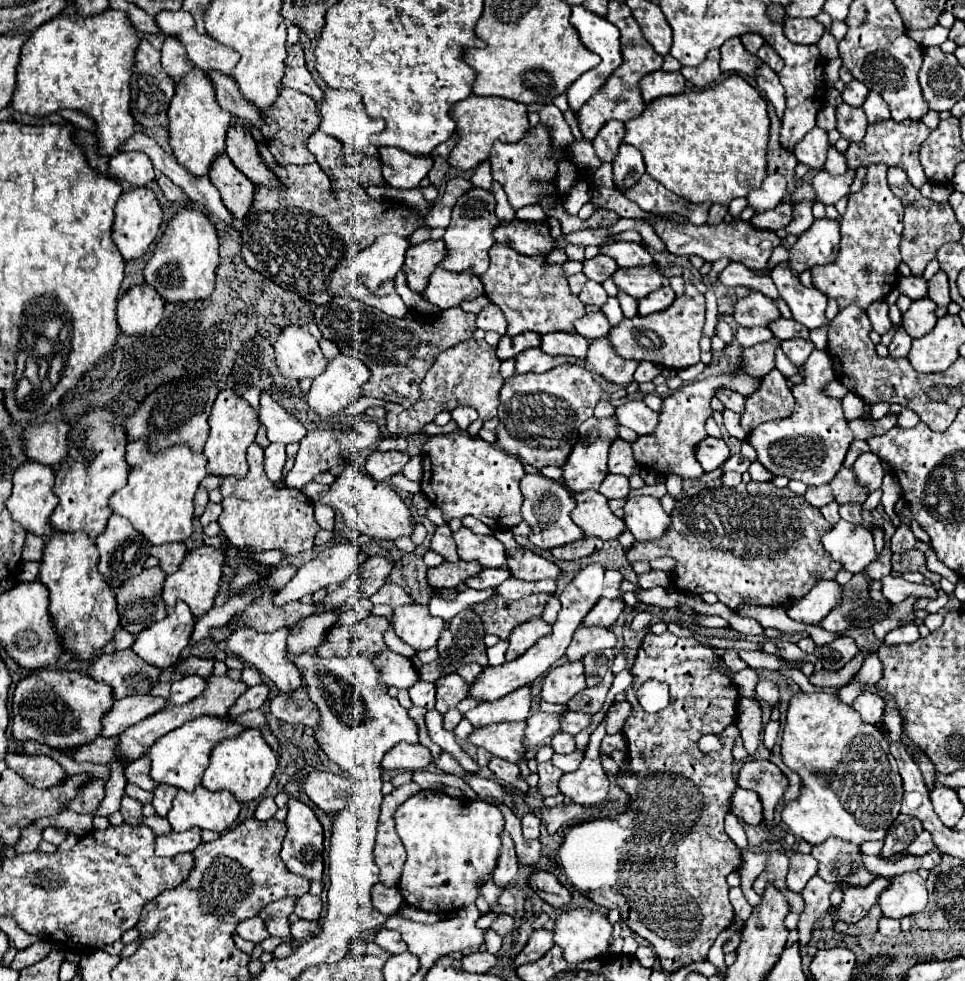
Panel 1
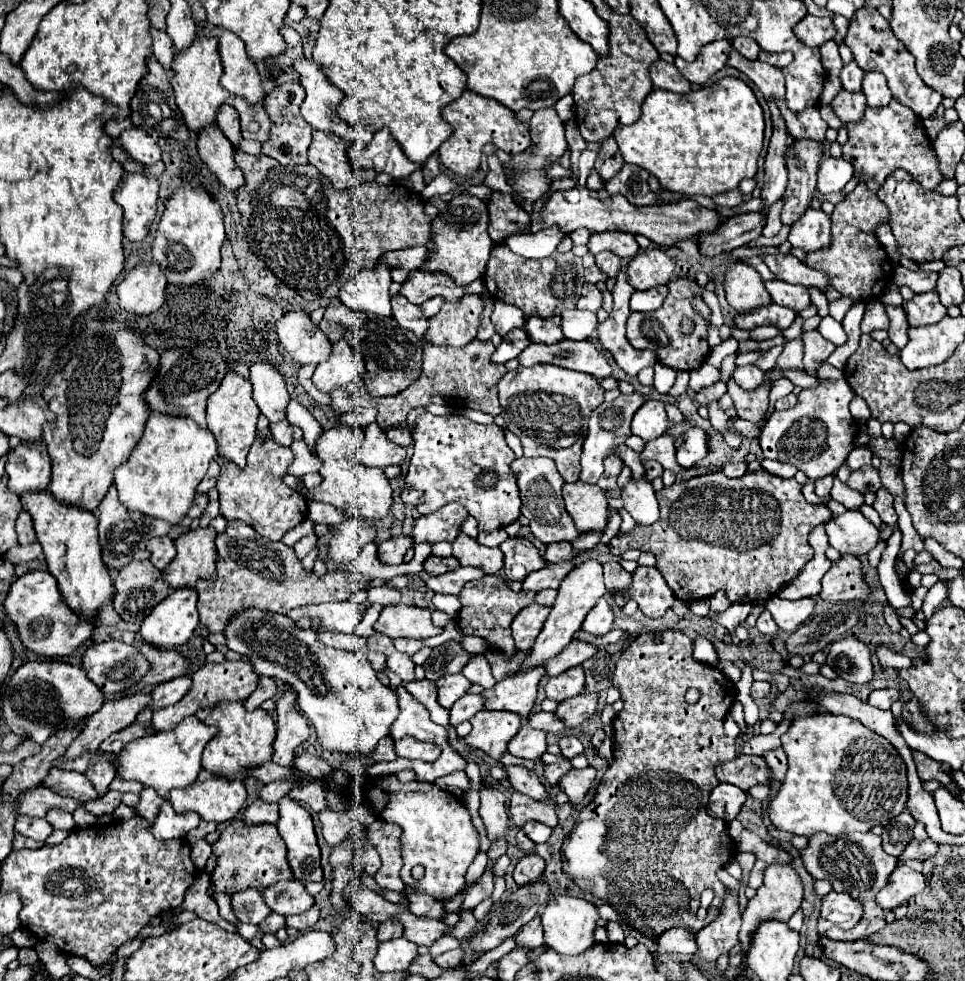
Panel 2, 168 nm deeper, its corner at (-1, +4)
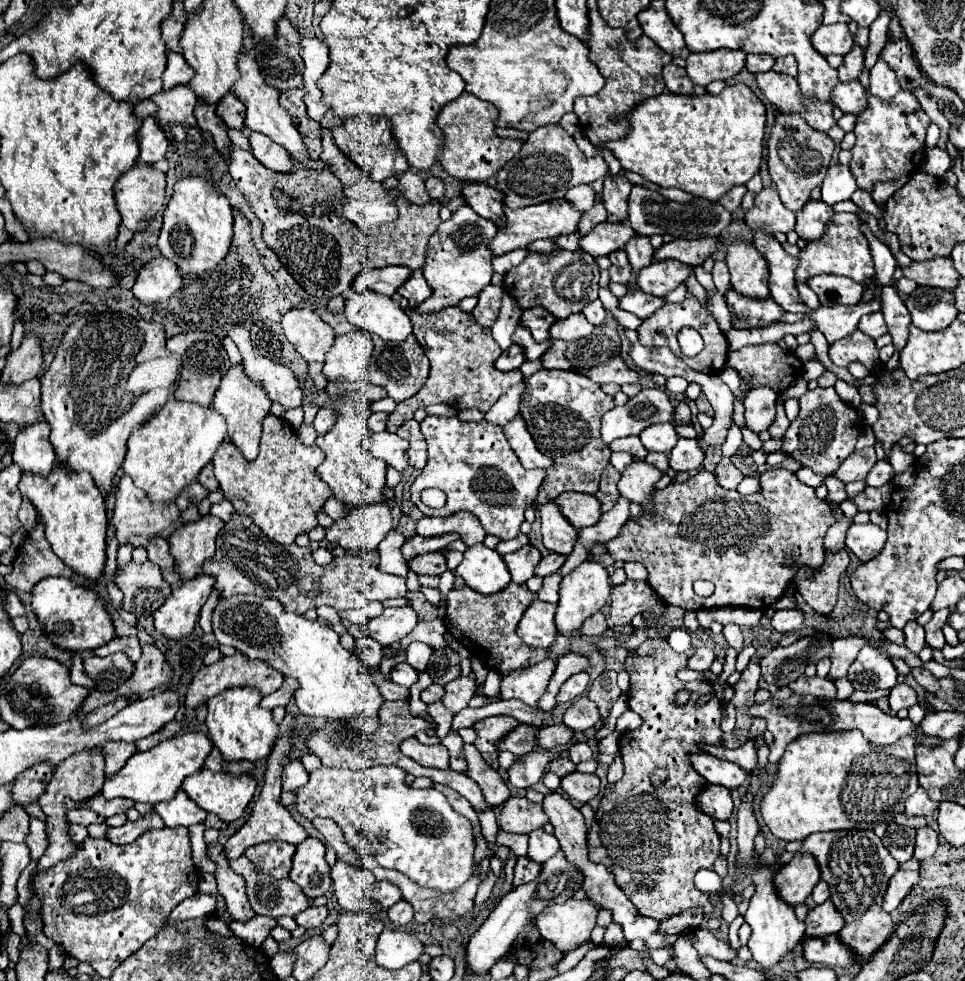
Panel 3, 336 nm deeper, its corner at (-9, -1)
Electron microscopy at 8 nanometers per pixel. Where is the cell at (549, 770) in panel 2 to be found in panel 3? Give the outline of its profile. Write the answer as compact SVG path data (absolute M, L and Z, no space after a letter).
M559 756L559 758L555 758L555 760L549 764L549 770L555 772L559 778L563 778L563 776L575 772L575 764L573 764L569 758L561 758L561 756Z

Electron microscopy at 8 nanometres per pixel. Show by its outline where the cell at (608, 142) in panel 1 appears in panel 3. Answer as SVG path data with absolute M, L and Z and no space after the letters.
M621 174L607 176L603 184L603 200L611 218L623 222L627 218L627 200L633 184L629 184Z

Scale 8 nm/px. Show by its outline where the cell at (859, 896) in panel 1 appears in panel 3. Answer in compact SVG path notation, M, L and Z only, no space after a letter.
M827 900L819 906L815 906L813 910L809 910L807 918L805 918L807 930L805 936L813 938L813 936L829 936L829 934L837 934L841 924L845 924L841 920L841 914L833 908L833 902Z

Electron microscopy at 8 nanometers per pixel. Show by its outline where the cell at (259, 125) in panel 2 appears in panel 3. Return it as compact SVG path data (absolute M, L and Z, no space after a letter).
M257 132L249 134L249 142L251 142L251 154L265 168L269 168L273 172L281 172L281 174L293 172L293 160L287 152L283 152L283 148L279 144L273 144L267 136L261 136Z

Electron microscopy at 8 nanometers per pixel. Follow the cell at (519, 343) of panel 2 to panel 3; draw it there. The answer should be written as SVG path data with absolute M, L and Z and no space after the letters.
M513 344L513 346L509 346L509 348L497 358L495 366L497 366L497 370L501 370L501 372L509 372L509 370L517 370L523 362L525 362L525 358L523 358L521 348L517 348L517 346Z

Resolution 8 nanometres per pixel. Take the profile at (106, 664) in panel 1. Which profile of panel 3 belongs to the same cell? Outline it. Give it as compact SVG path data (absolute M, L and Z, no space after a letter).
M117 652L107 658L85 656L83 670L93 680L95 690L107 692L117 690L133 674L133 664L127 660L123 652Z

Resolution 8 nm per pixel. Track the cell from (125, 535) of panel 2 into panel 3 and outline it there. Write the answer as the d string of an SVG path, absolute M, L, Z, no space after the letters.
M123 476L119 482L119 492L117 492L117 502L115 502L115 514L113 514L113 526L115 526L115 536L119 542L131 542L133 546L147 546L153 536L159 536L163 530L173 528L179 520L179 508L173 502L167 504L155 504L151 502L145 492L141 492L131 476Z

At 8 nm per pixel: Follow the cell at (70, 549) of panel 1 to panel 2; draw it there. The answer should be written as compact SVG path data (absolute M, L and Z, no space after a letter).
M25 495L21 499L23 509L33 517L37 539L43 547L47 571L57 579L63 601L73 607L79 617L95 621L103 603L113 601L115 587L111 583L109 571L101 559L97 519L89 511L73 511L73 507L61 507L57 499L47 495Z

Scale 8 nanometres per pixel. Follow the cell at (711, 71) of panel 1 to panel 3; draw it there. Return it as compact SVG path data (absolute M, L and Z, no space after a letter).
M705 52L687 58L687 74L693 84L707 86L713 80L729 80L745 68L745 52Z

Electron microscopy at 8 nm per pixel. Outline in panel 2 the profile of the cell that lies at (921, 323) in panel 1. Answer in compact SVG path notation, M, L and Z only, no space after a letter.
M927 291L927 293L915 295L911 301L903 303L903 309L907 313L907 321L911 327L933 325L941 317L947 315L947 309L937 299L937 291Z

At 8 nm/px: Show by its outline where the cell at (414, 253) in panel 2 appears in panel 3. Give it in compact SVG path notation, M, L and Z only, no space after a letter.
M401 266L369 268L355 278L351 288L355 292L377 292L377 294L393 296L397 288L409 278L409 272L411 272L409 268L401 268Z

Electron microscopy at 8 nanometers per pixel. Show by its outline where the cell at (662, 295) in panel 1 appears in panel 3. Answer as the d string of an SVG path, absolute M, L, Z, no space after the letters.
M633 290L633 292L627 292L623 298L619 298L619 308L625 310L625 312L633 312L637 314L639 318L649 318L657 308L661 308L665 302L663 298L657 298L657 296L649 296L641 290Z

